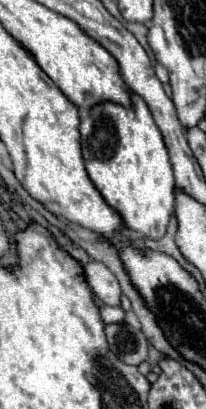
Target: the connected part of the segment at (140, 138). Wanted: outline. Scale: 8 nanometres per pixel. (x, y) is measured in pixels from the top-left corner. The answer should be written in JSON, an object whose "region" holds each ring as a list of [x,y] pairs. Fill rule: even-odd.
{"region":[[[132,93],[130,109],[110,101],[92,107],[80,121],[80,133],[88,177],[104,201],[118,211],[124,227],[148,239],[162,239],[174,213],[174,175],[162,133],[144,99]]]}

